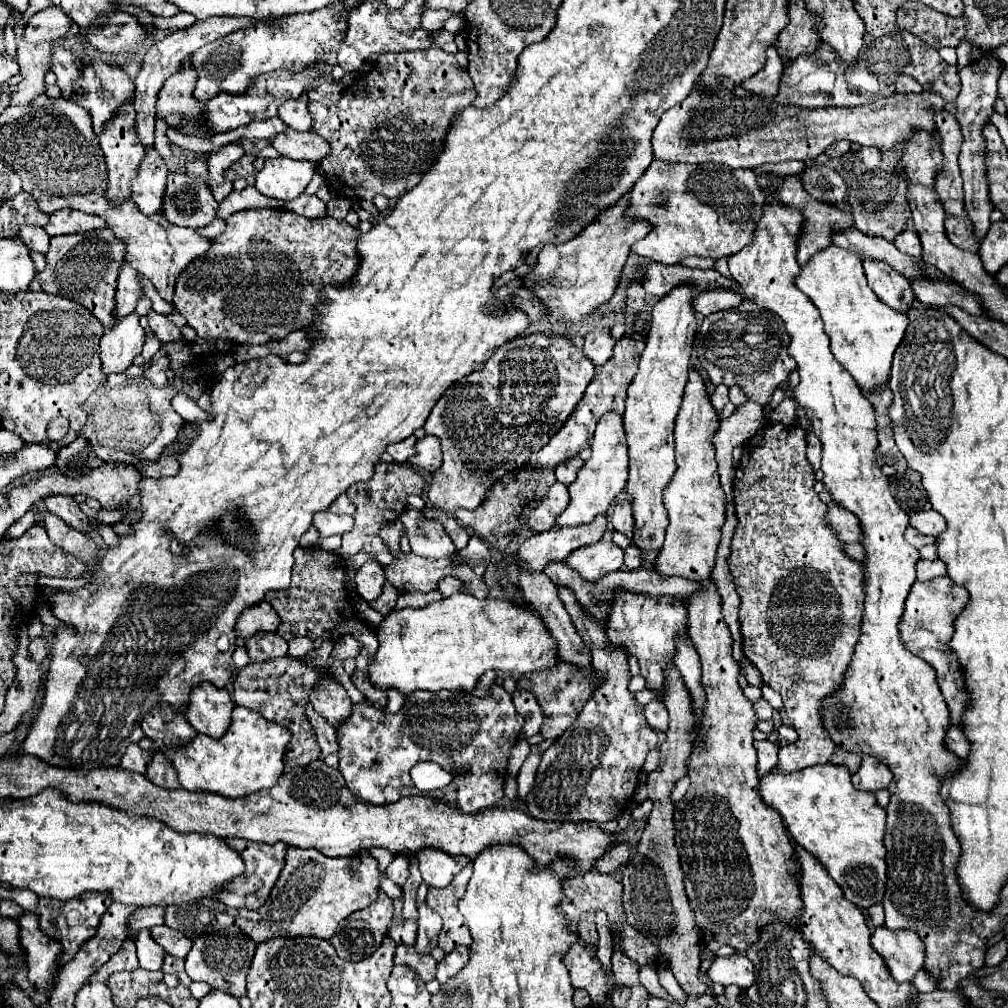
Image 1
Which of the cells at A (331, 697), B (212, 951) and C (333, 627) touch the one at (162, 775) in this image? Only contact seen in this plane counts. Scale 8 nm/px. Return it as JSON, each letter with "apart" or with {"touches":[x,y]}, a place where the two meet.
{"A":"apart","B":"apart","C":"apart"}

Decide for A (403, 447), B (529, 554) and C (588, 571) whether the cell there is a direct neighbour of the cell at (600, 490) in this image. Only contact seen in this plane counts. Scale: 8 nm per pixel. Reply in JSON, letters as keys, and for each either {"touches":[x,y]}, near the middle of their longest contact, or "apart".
{"A":"apart","B":{"touches":[581,524]},"C":"apart"}

